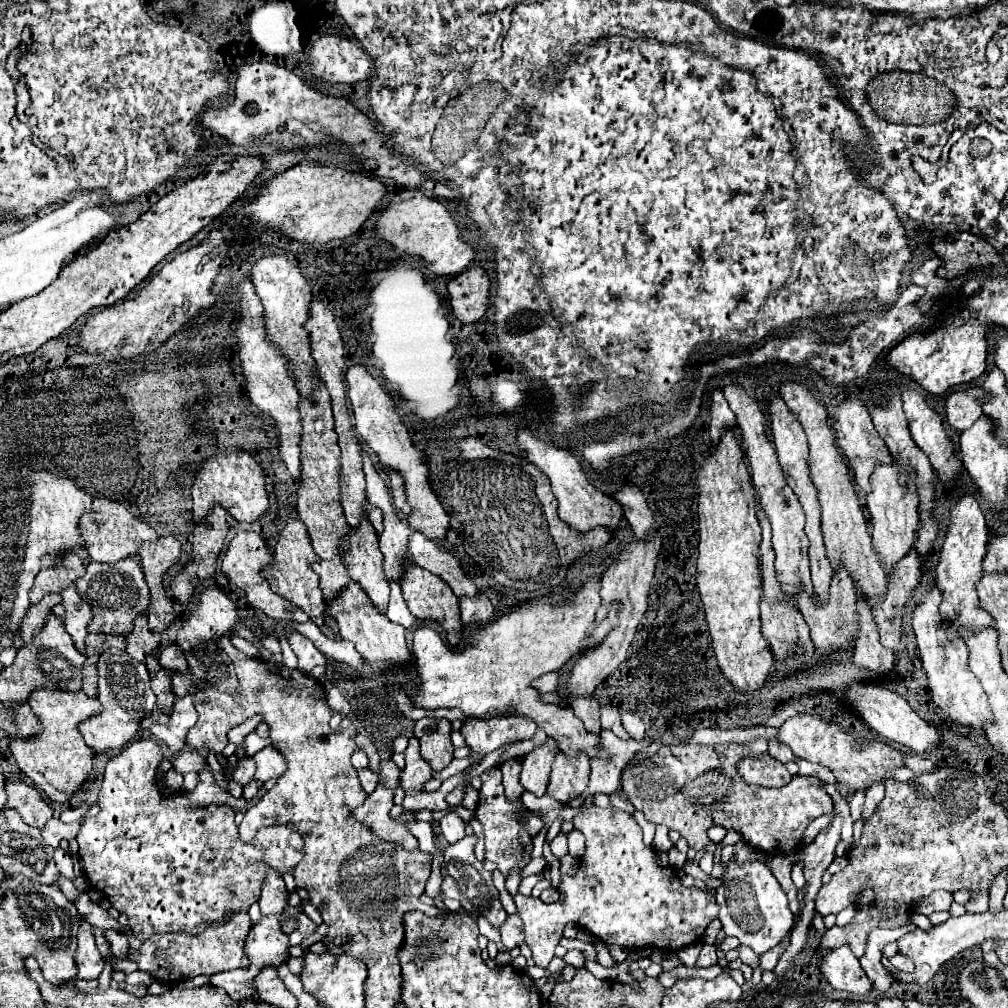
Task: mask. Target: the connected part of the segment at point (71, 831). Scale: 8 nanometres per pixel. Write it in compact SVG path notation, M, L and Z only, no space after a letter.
M51 818L49 824L45 824L45 828L41 830L41 834L43 834L43 840L55 848L63 838L75 839L80 827L80 822L64 823L60 819Z

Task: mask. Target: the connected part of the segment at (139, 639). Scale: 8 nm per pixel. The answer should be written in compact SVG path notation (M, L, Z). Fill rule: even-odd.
M145 614L137 616L137 620L133 620L133 630L129 634L125 634L125 642L127 642L127 654L131 654L137 662L145 662L147 654L153 654L155 648L159 646L159 634L151 632L151 628L147 626Z

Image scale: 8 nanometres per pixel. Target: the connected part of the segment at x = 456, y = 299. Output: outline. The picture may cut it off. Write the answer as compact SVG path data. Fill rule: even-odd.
M467 268L447 284L453 314L463 322L477 322L489 306L491 280L483 268Z

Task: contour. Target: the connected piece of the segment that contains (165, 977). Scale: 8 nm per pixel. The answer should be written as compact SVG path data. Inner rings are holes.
M233 912L227 916L225 924L209 924L197 936L185 936L185 932L157 934L145 940L137 950L129 948L127 957L135 960L138 969L149 972L155 980L161 982L180 982L198 975L213 975L223 970L246 968L249 960L243 952L245 936L251 930L251 918L247 912ZM207 952L207 954L205 954Z

